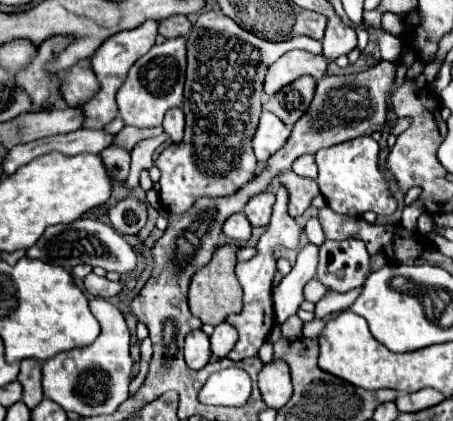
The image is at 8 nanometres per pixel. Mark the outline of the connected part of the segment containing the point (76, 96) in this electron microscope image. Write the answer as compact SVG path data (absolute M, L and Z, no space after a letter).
M73 66L71 74L67 74L67 82L63 82L63 98L71 108L79 108L95 90L99 90L97 78L91 70L83 70L83 66Z

